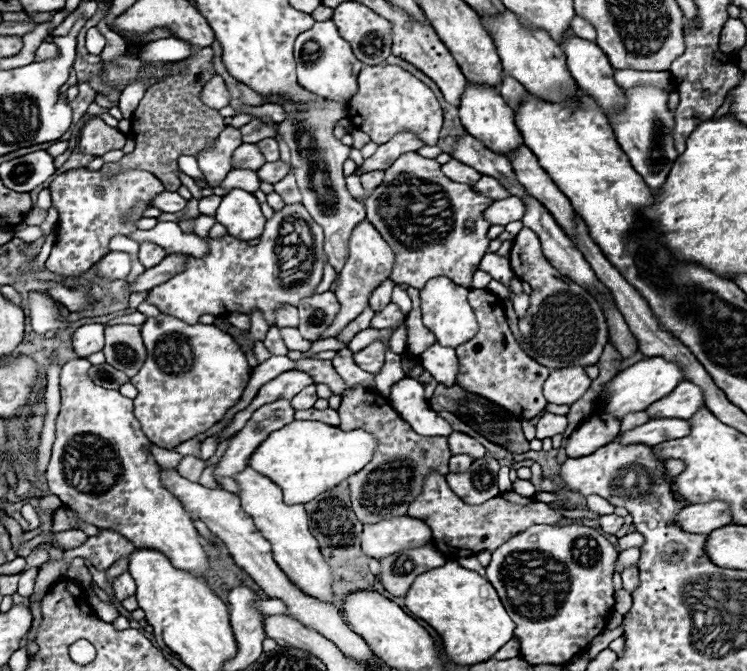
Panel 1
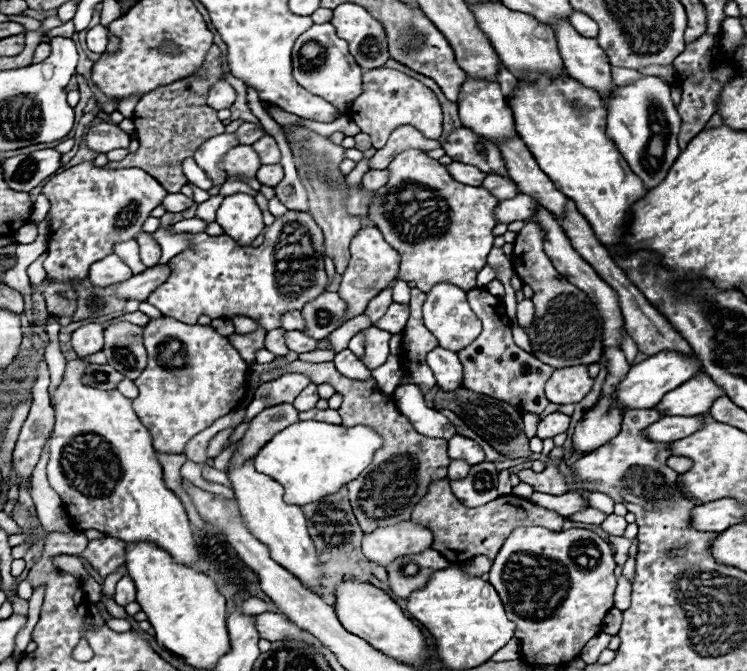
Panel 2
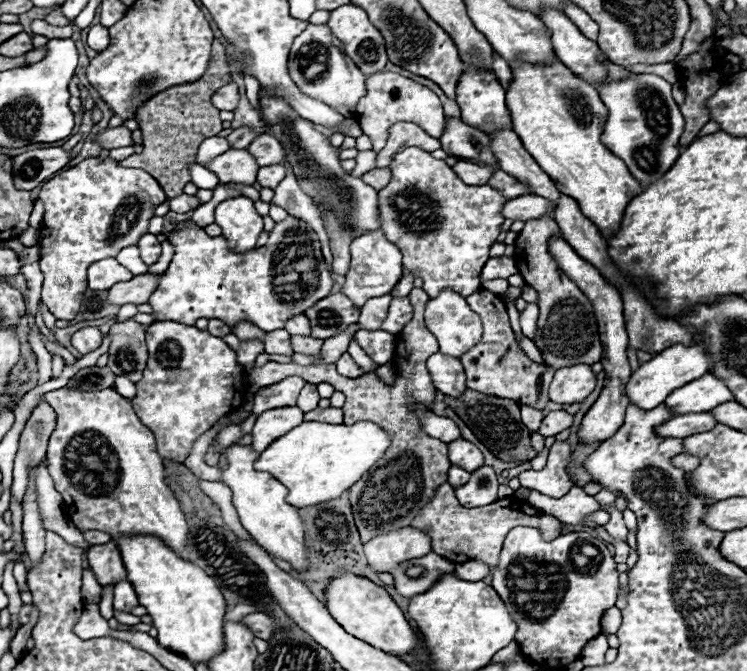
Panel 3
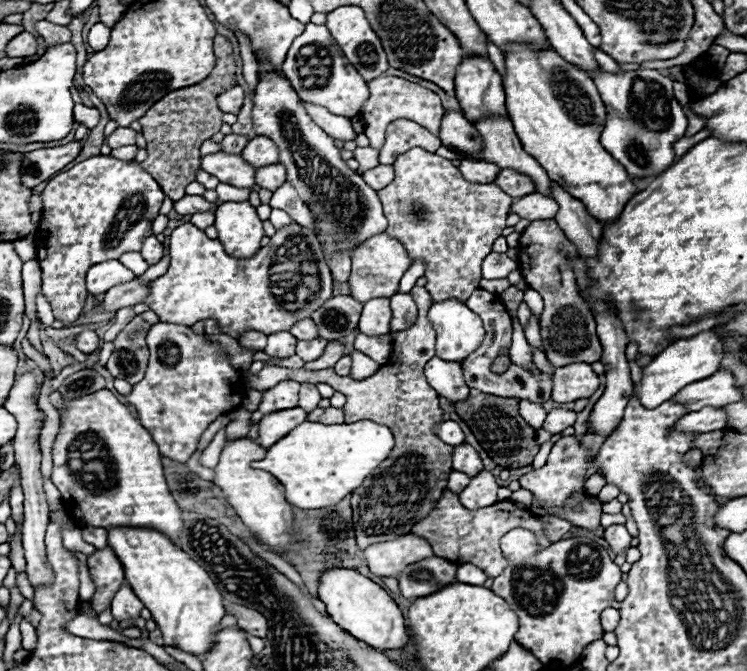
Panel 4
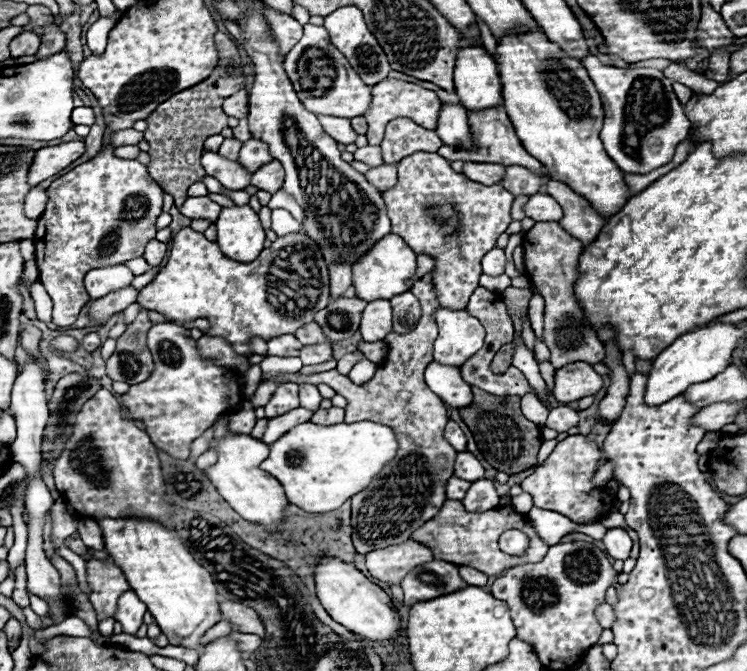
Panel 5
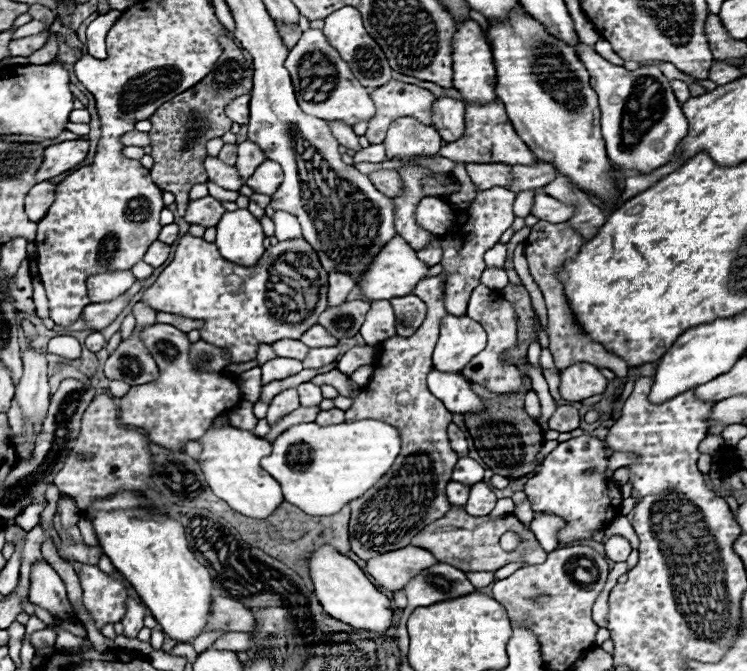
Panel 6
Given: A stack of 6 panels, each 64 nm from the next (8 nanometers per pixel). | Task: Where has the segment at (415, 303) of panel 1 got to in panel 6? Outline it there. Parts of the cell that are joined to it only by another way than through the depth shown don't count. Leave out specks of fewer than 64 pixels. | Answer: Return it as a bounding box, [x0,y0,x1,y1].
[310,274,458,560]

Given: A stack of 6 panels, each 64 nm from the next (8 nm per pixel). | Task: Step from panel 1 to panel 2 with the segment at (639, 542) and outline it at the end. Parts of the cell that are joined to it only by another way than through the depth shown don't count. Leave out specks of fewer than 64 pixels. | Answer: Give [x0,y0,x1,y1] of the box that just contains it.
[609,535,636,565]

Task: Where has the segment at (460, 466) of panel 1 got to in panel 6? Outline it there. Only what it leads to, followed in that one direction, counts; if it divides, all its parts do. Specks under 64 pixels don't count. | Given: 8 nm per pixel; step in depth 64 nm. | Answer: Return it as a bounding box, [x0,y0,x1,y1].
[448,480,470,506]

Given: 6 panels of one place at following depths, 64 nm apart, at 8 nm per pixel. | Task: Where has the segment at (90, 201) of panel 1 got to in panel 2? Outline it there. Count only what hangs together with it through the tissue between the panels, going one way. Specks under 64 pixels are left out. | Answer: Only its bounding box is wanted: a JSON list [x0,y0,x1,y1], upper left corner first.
[42,162,166,318]

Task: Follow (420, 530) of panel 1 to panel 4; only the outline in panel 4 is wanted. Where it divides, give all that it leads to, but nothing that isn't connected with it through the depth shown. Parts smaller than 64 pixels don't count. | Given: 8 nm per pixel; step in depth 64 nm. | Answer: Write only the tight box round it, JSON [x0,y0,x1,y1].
[364,532,432,578]

